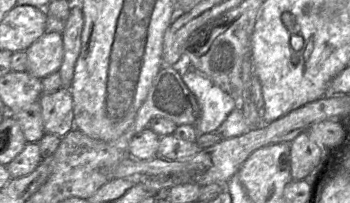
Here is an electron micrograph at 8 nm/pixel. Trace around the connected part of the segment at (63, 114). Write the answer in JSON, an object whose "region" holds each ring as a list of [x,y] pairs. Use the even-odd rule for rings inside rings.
{"region":[[[69,88],[39,98],[45,134],[64,137],[74,128],[73,99]]]}

